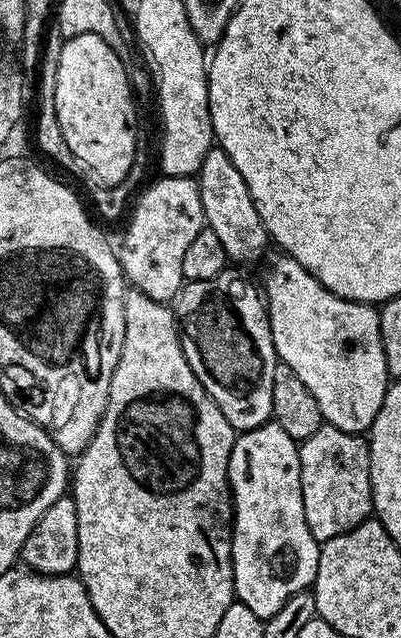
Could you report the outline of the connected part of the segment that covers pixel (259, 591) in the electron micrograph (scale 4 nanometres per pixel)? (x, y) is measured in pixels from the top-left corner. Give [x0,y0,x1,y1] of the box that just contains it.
[228,421,320,621]

